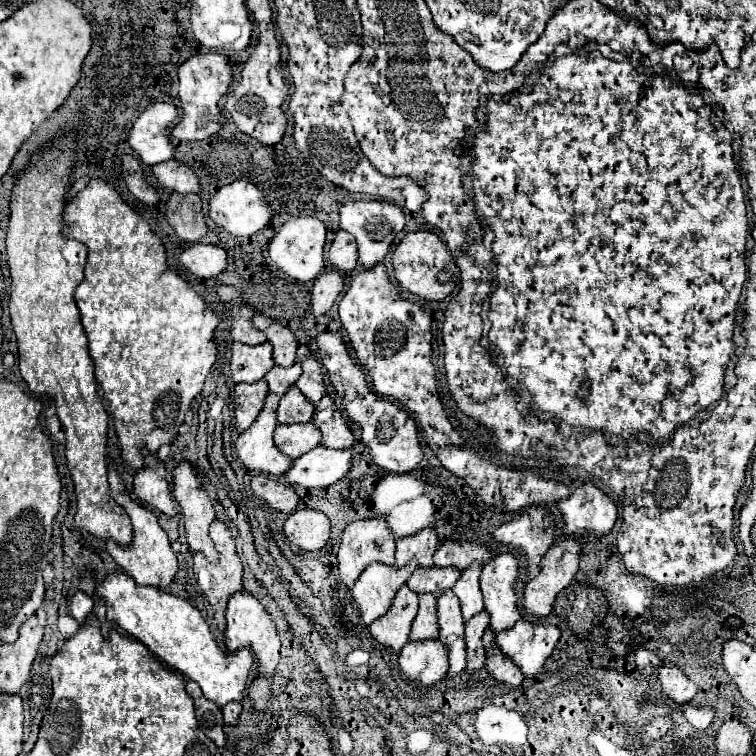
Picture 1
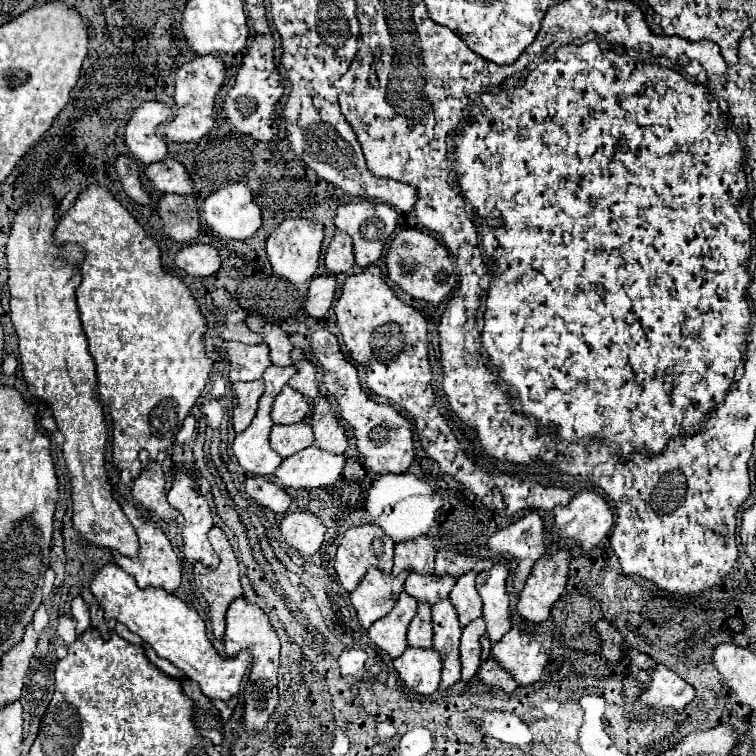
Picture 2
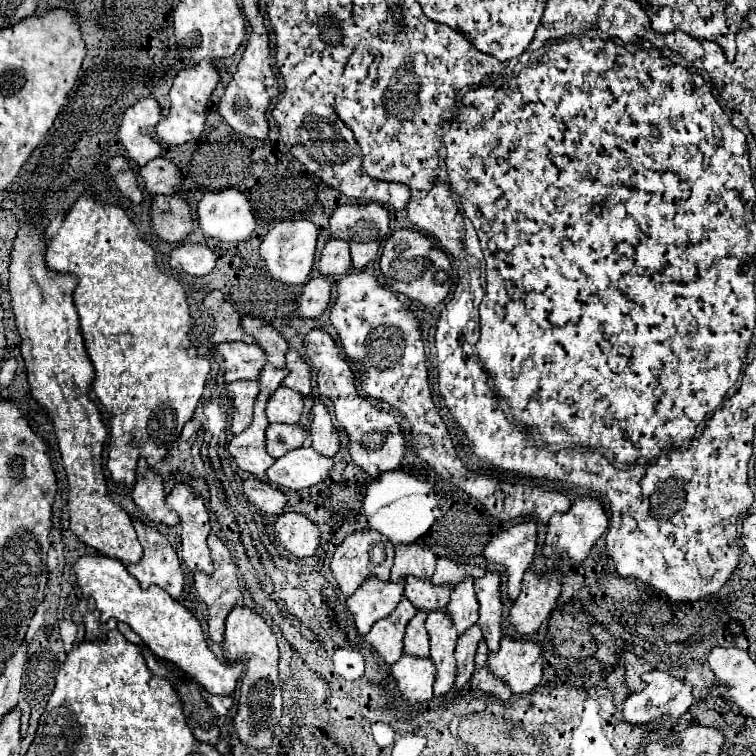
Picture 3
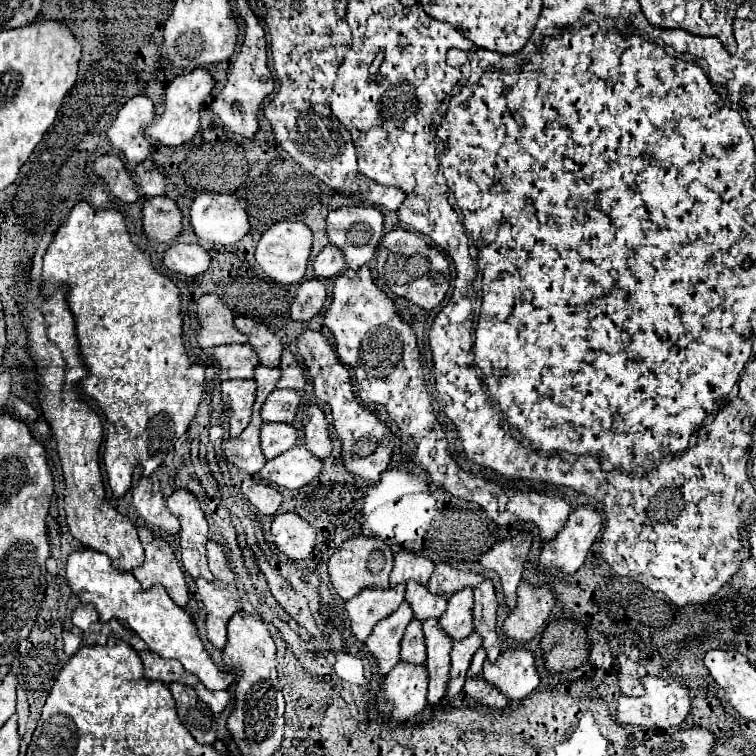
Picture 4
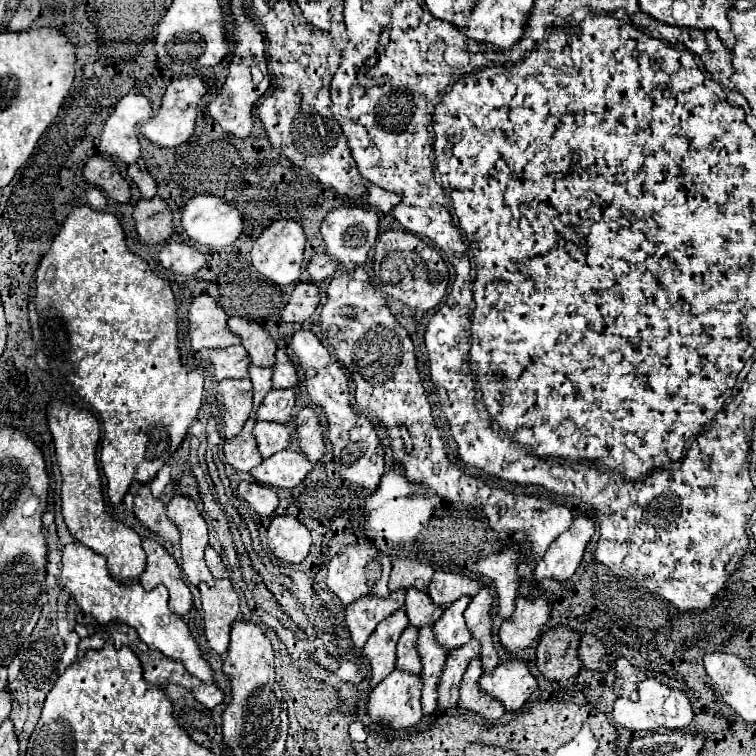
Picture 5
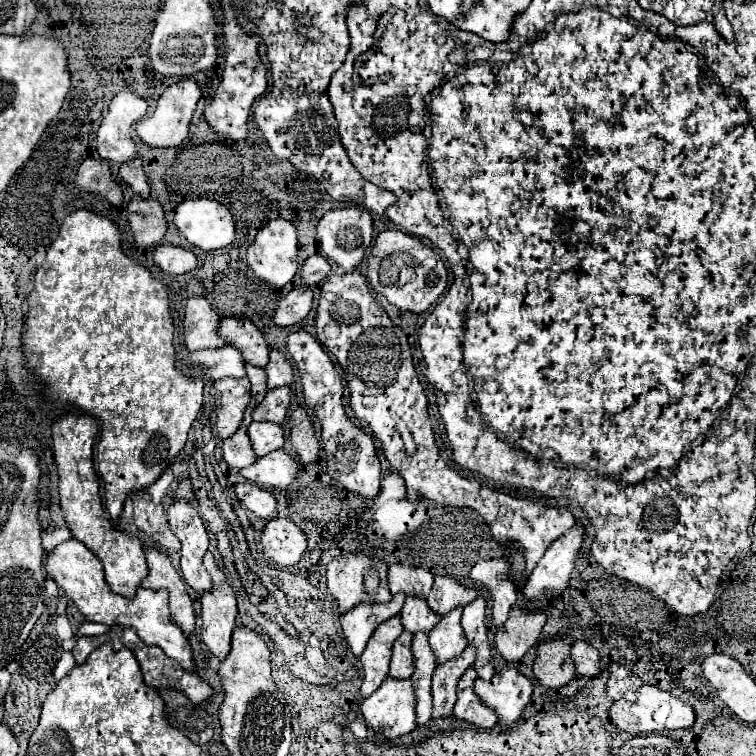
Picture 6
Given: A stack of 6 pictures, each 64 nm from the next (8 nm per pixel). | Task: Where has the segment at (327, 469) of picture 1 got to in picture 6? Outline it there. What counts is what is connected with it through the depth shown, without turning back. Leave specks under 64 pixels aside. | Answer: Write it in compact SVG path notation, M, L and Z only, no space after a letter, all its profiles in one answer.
M284 450L270 452L268 456L258 458L252 466L240 470L240 474L246 480L264 488L278 488L278 486L286 488L298 478L300 472L302 472L300 462Z

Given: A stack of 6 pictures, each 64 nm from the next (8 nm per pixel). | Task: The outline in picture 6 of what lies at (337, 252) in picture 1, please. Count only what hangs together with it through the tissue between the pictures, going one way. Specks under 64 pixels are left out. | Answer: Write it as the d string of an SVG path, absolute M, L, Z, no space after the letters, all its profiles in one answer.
M314 254L314 256L306 258L304 266L300 268L300 282L308 284L308 286L316 286L330 274L330 270L332 270L330 262L324 256Z

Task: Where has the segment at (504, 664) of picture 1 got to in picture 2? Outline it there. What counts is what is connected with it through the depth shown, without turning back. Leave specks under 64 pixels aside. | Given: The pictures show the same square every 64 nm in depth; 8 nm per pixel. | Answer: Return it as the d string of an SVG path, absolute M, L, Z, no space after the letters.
M488 634L482 636L480 644L482 644L482 666L480 666L478 676L482 678L482 682L500 686L508 694L514 692L518 688L516 680L512 680L512 676L508 676L508 672L504 672L504 668L500 668L500 664L496 664L496 660L492 660L492 652L490 652L492 644L488 640Z

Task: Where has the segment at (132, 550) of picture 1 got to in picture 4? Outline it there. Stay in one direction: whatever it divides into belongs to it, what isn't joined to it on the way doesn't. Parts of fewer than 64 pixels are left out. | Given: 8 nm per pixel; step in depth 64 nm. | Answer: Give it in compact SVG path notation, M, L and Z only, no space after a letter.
M138 528L138 536L146 558L140 568L132 570L134 578L142 584L142 588L162 584L178 606L186 606L188 602L186 580L170 544L164 538L152 534L148 528Z

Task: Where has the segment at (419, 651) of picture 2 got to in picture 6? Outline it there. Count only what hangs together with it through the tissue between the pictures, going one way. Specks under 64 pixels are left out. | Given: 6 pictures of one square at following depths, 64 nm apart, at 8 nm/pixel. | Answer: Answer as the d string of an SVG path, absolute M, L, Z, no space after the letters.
M388 676L368 700L362 700L360 710L366 724L390 740L412 732L416 728L416 694L412 692L412 680Z

